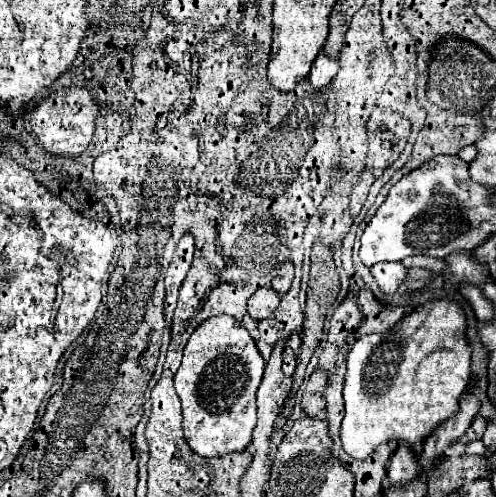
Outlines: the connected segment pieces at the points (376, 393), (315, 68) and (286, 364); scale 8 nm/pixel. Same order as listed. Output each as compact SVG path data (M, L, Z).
M429 300L409 310L399 322L395 322L385 334L361 336L347 358L345 374L345 418L341 426L343 448L353 458L365 458L373 450L389 440L413 446L417 440L425 440L439 422L451 418L459 410L459 398L471 380L471 346L467 340L465 310L455 300Z
M321 50L321 52L319 52L319 56L315 58L313 66L311 66L309 80L311 80L311 84L313 84L313 86L323 88L325 84L329 84L329 82L335 78L337 70L339 70L339 60L337 60L337 58L327 56L327 54Z
M287 346L285 352L283 352L283 374L285 374L285 376L293 376L295 364L297 364L297 356L295 356L295 352Z

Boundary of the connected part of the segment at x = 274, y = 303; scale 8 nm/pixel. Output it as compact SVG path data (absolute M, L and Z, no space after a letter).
M259 288L247 302L247 310L255 320L269 318L281 302L281 296L273 288Z

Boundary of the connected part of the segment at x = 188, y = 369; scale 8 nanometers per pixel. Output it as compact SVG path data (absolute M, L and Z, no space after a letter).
M211 316L191 334L183 362L175 374L175 392L183 404L183 432L189 448L203 458L219 458L231 452L241 452L251 444L251 432L257 422L255 392L263 378L265 360L261 358L255 340L233 316Z

